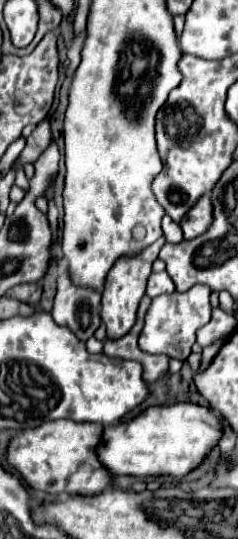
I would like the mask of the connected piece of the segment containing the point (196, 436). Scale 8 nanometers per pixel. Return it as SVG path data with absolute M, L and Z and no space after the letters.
M194 403L146 407L134 419L108 425L98 443L98 461L112 475L174 475L182 477L202 463L206 453L220 441L220 415Z

